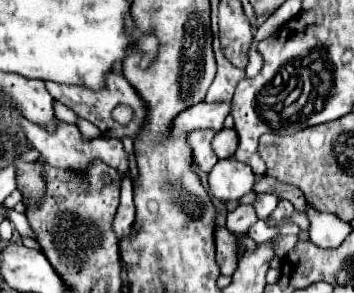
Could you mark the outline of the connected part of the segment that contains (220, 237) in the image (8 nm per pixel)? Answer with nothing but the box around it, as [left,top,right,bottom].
[215,228,239,276]

